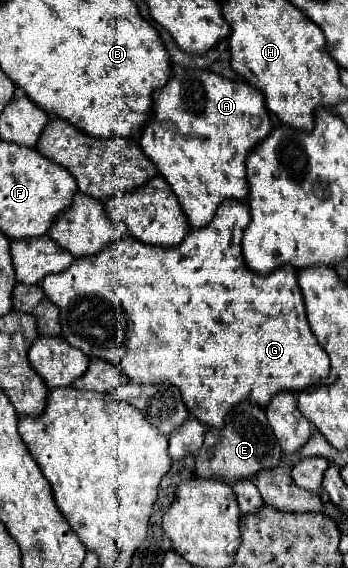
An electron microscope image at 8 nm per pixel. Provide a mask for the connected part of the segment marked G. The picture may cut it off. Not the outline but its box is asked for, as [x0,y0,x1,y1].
[42,198,330,426]

